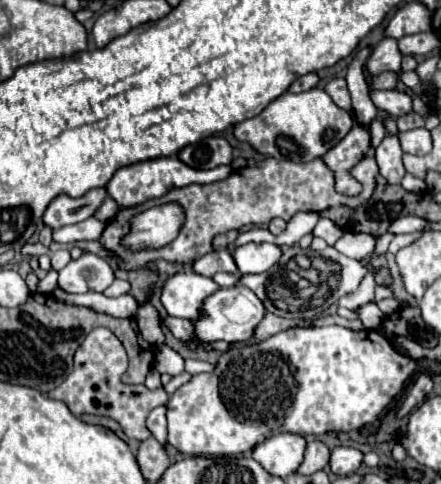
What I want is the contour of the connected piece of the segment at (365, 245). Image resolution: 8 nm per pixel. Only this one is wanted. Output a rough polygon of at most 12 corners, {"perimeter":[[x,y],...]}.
{"perimeter":[[345,233],[333,247],[361,261],[373,251],[377,237]]}

